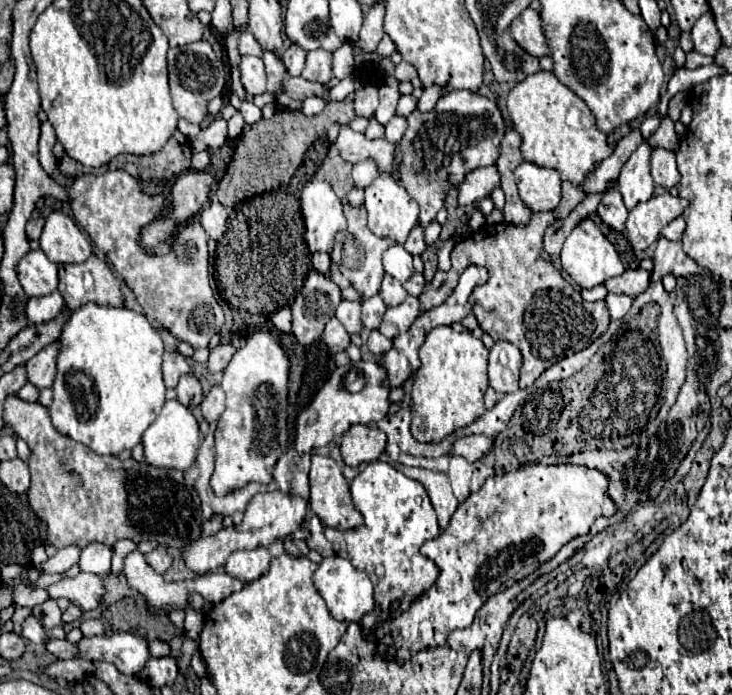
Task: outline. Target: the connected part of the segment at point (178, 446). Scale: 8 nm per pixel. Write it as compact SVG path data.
M171 399L163 405L155 423L143 433L141 443L143 443L143 451L145 451L145 461L149 465L157 465L159 469L187 471L197 461L197 453L201 447L201 431L199 431L193 411L185 405L181 405L177 399Z

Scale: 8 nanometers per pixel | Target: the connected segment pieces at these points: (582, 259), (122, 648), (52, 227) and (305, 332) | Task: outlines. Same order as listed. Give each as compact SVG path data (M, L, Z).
M583 219L565 239L565 245L561 249L561 265L581 289L603 285L607 279L617 277L625 271L619 253L615 251L615 247L607 241L607 237L599 231L599 227L591 219Z
M115 633L113 637L83 637L79 643L79 657L83 659L91 659L91 661L109 661L113 663L121 673L125 675L137 675L145 663L149 661L151 653L149 653L149 643L143 639L143 637L137 637L133 633Z
M59 211L47 217L39 243L41 251L53 263L83 263L93 253L87 237L67 215Z
M311 271L303 289L297 293L293 309L293 335L301 345L311 345L323 333L325 323L343 301L341 289L317 271Z

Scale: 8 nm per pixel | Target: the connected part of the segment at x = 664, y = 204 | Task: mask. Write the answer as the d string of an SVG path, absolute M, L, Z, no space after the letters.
M671 193L651 197L629 211L627 239L633 249L649 249L661 235L663 227L683 213L687 201Z

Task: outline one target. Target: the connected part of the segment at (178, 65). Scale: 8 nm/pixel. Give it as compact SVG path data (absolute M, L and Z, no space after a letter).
M197 41L185 47L175 47L169 49L167 53L169 61L169 87L171 87L171 97L173 105L179 113L179 117L191 121L191 123L201 123L207 117L207 103L221 95L225 87L225 65L223 61L217 59L213 53L211 45L207 41Z

